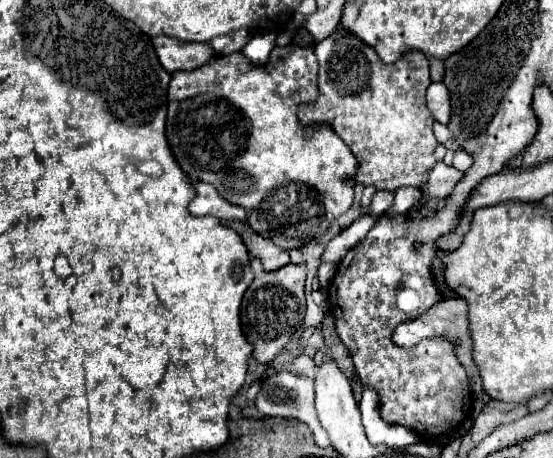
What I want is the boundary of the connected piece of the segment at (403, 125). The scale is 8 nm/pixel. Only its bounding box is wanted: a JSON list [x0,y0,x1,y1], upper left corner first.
[300,29,444,193]

